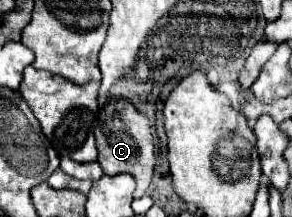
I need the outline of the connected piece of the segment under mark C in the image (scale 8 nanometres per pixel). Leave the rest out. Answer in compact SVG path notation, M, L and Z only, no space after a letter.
M118 100L100 112L100 126L96 128L96 144L98 144L98 164L102 166L104 174L130 174L136 180L134 198L142 198L150 186L152 170L154 170L154 138L150 134L150 124L144 114L140 114L130 102Z

